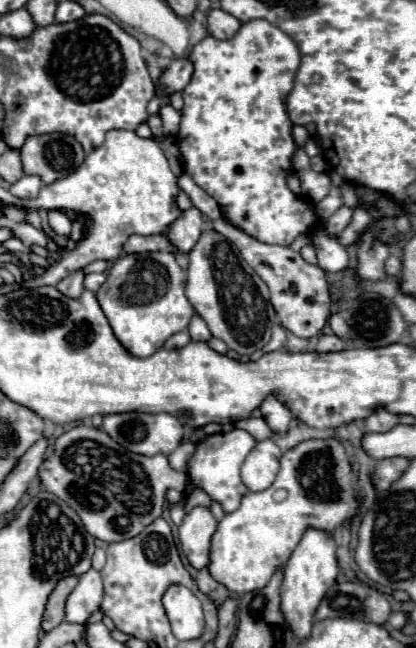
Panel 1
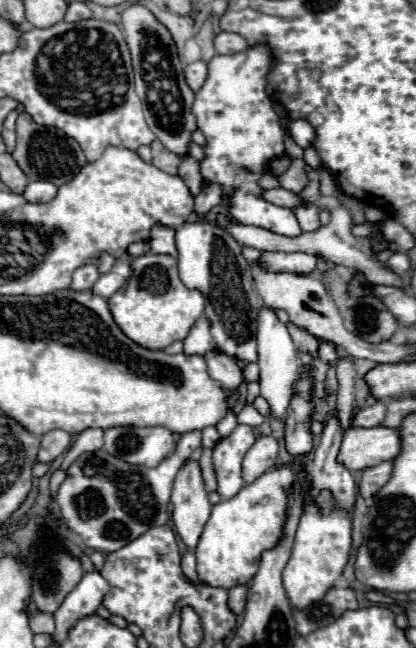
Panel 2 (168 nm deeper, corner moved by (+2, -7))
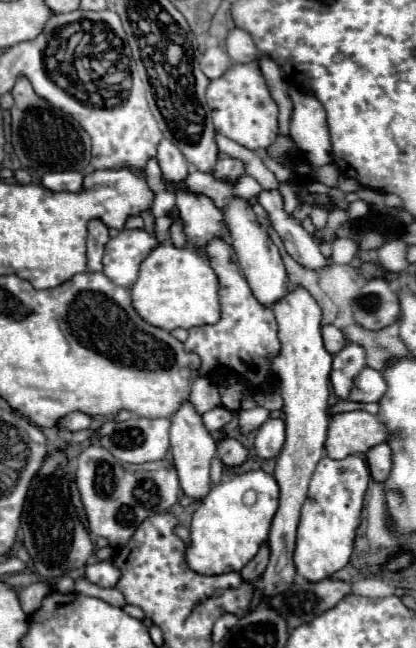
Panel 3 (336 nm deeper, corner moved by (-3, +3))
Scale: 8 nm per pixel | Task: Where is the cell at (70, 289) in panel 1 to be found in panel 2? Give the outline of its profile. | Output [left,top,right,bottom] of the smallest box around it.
[72,262,100,292]

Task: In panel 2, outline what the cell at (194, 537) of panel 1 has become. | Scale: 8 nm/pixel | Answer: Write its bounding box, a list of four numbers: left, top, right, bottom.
[172,460,212,550]

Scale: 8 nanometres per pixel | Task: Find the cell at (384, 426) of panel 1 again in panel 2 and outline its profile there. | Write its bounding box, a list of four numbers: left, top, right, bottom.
[352,400,386,428]

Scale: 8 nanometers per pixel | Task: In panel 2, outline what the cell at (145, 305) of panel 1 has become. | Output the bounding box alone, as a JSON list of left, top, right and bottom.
[110,254,204,348]

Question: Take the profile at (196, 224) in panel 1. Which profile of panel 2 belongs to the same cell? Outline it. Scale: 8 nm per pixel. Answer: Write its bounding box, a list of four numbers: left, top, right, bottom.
[196,182,222,216]

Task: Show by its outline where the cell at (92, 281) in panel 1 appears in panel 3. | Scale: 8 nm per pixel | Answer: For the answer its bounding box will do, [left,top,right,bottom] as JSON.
[103,230,159,288]

